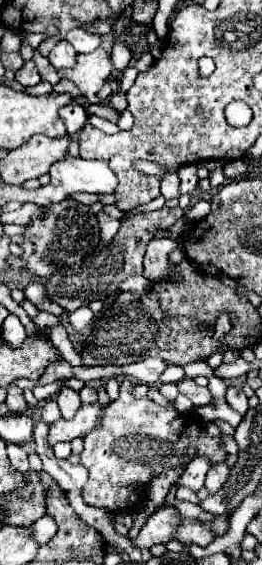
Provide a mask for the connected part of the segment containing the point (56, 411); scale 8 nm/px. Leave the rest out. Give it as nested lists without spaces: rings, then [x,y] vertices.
[[[47,399],[41,409],[41,418],[48,424],[51,424],[61,418],[61,413],[57,402],[53,399]]]

